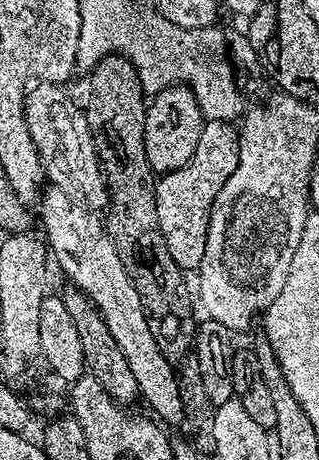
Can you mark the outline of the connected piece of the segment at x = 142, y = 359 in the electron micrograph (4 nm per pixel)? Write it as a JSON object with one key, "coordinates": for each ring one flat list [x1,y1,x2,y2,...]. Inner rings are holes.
{"coordinates":[[53,186,41,193,41,204,42,228,46,231,44,240,53,253,53,263,62,267,63,274,70,279,67,281,79,288,98,307,104,322,108,322,108,331,112,338,116,338,124,358,128,358,128,366,136,377,141,399,150,403,149,411,163,425,181,425,182,402,178,389,178,372,175,365,164,358,164,354,160,354,160,346,156,346,156,338,152,338,152,330,148,330,148,318,144,314,140,294,134,280,128,278,124,262,120,262,120,254,106,230,103,217,97,211,72,202,64,190]]}

